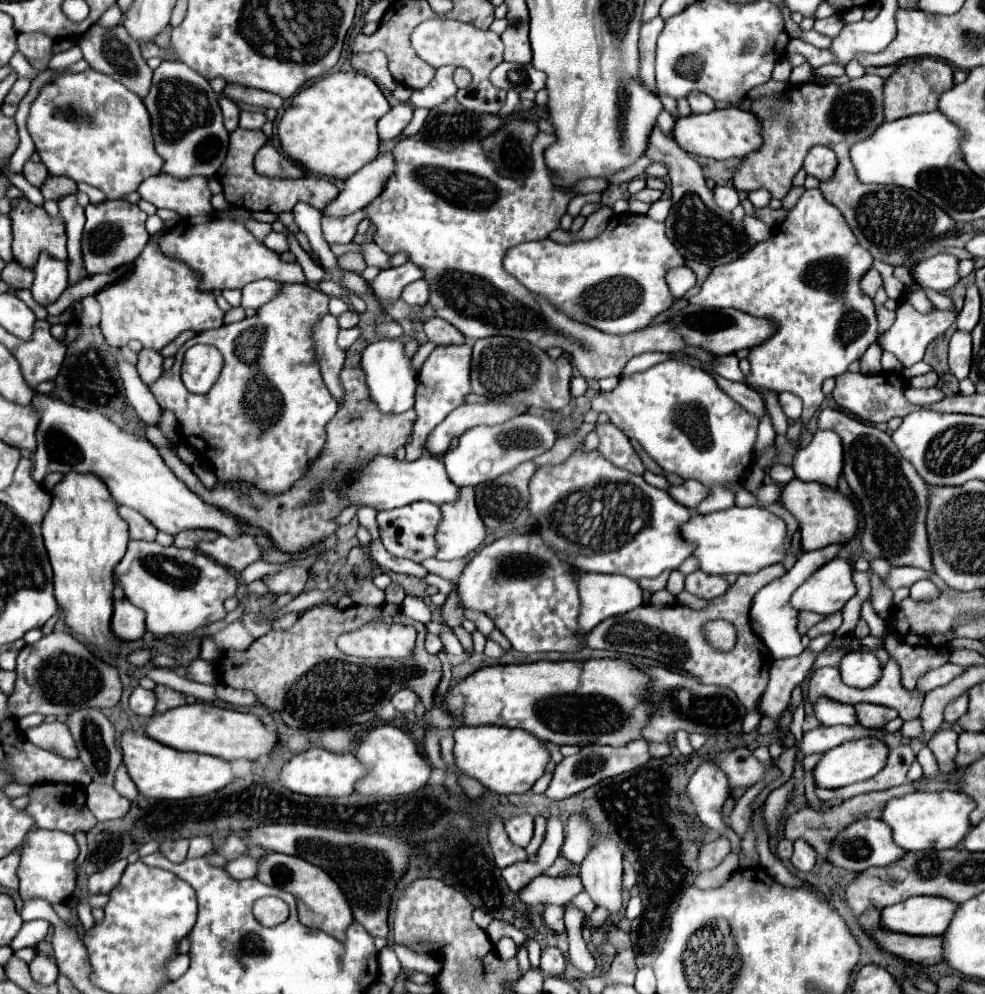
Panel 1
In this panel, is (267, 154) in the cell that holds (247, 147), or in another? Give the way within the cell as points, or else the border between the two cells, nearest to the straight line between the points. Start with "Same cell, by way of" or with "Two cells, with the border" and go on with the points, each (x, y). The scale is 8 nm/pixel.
Two cells, with the border (269, 141), (257, 151), (254, 158), (254, 168), (259, 175), (298, 179), (306, 176), (307, 173)

